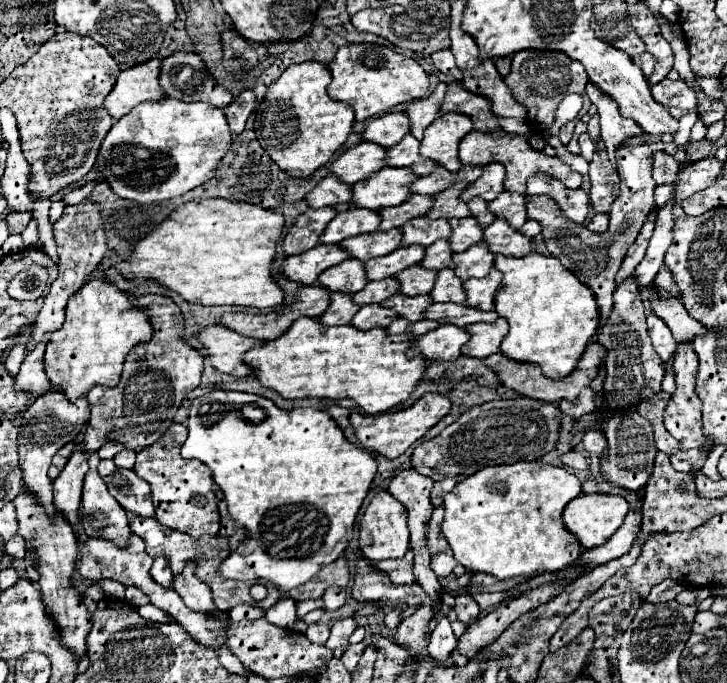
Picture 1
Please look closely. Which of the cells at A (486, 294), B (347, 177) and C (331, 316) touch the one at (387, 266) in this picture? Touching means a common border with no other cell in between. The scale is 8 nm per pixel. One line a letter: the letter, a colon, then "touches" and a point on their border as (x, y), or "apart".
A: apart
B: apart
C: apart

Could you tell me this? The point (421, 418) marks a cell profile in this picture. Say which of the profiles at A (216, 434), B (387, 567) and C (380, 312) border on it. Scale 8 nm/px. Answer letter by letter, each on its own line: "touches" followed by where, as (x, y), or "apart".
A: touches (365, 449)
B: apart
C: apart

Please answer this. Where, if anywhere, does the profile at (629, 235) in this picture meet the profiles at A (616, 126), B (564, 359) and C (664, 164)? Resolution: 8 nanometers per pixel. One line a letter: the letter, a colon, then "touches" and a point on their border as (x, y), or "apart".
A: touches (621, 145)
B: touches (583, 283)
C: touches (651, 171)

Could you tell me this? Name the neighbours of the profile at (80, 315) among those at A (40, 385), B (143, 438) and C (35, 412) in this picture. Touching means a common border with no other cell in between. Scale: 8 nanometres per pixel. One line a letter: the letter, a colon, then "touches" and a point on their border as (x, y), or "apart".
A: touches (43, 365)
B: touches (131, 350)
C: touches (68, 398)

